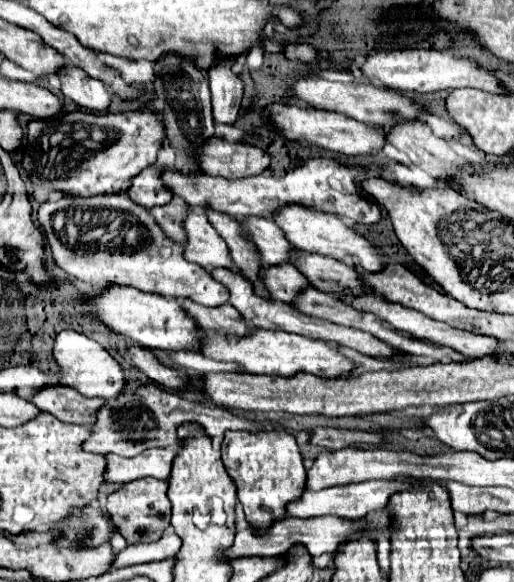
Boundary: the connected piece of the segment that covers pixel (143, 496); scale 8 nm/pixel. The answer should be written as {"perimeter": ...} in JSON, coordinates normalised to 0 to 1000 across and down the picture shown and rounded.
{"perimeter":[[[276,821],[249,828],[241,838],[210,852],[210,880],[226,911],[245,924],[249,935],[311,928],[315,914],[331,904],[331,863],[323,852],[327,828],[304,821]]]}

